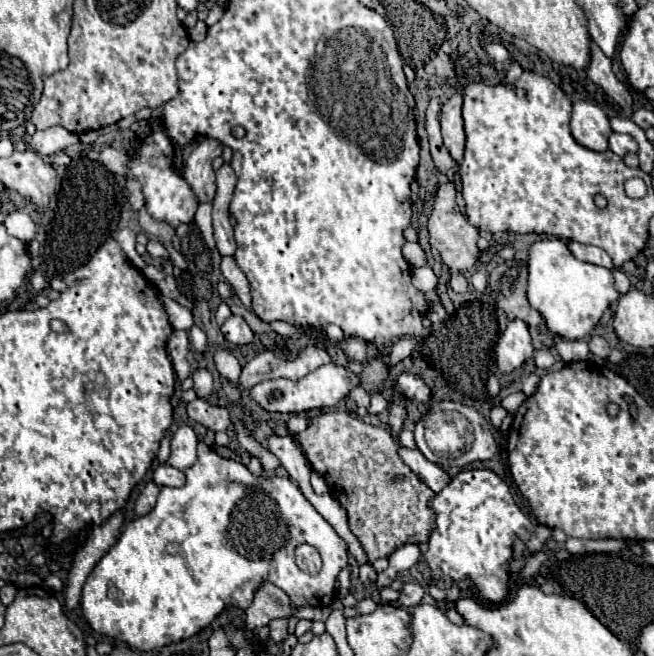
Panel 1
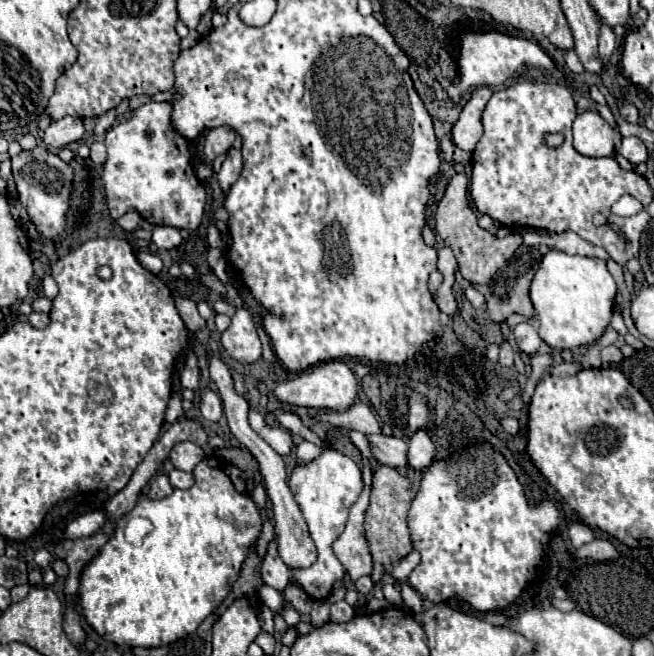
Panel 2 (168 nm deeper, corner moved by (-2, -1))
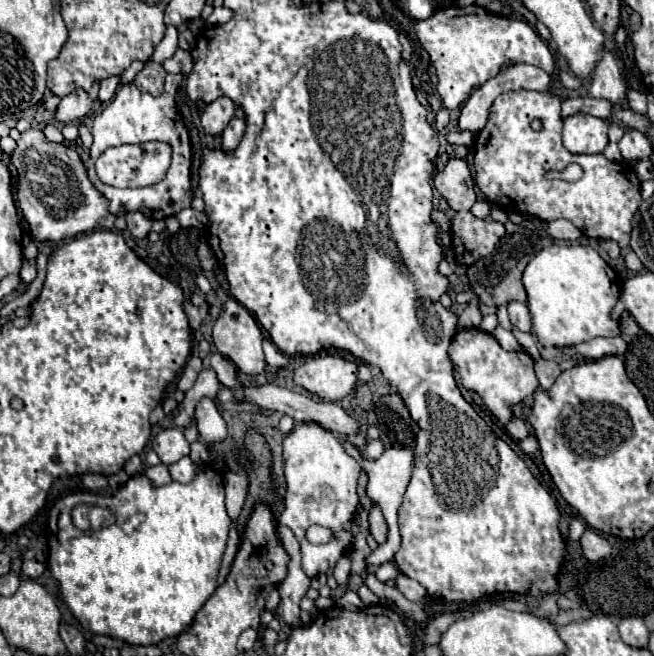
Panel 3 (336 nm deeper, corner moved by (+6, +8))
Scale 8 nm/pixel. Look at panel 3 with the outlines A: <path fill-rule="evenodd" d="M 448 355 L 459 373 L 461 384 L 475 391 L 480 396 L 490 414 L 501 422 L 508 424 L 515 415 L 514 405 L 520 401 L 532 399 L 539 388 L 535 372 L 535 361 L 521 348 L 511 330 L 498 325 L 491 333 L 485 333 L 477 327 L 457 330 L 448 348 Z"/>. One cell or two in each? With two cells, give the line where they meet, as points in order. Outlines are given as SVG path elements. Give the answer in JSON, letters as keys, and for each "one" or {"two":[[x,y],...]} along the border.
{"A":{"two":[[493,334],[493,338],[503,348],[507,350],[521,349]]}}

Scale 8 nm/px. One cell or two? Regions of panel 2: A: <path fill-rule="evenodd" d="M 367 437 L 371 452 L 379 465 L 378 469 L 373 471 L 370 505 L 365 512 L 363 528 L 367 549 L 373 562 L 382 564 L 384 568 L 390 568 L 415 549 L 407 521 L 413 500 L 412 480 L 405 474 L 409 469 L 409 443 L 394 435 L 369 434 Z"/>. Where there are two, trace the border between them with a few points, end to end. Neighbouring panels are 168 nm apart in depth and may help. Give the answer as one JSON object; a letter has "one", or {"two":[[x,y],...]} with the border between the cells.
{"A":{"two":[[379,464],[392,465],[404,473]]}}

